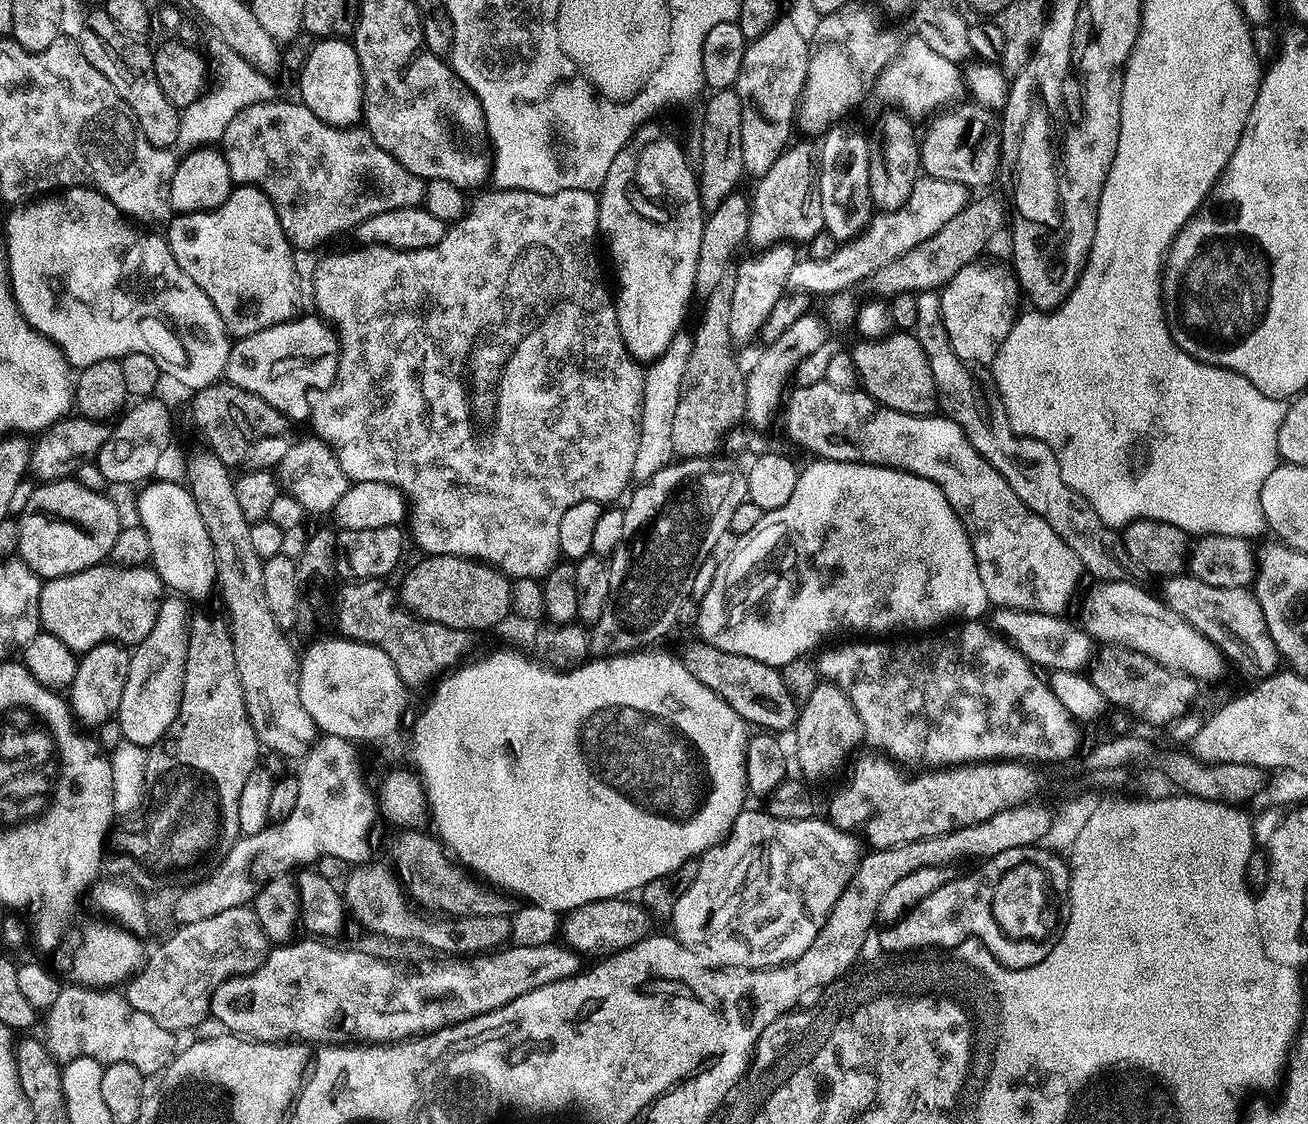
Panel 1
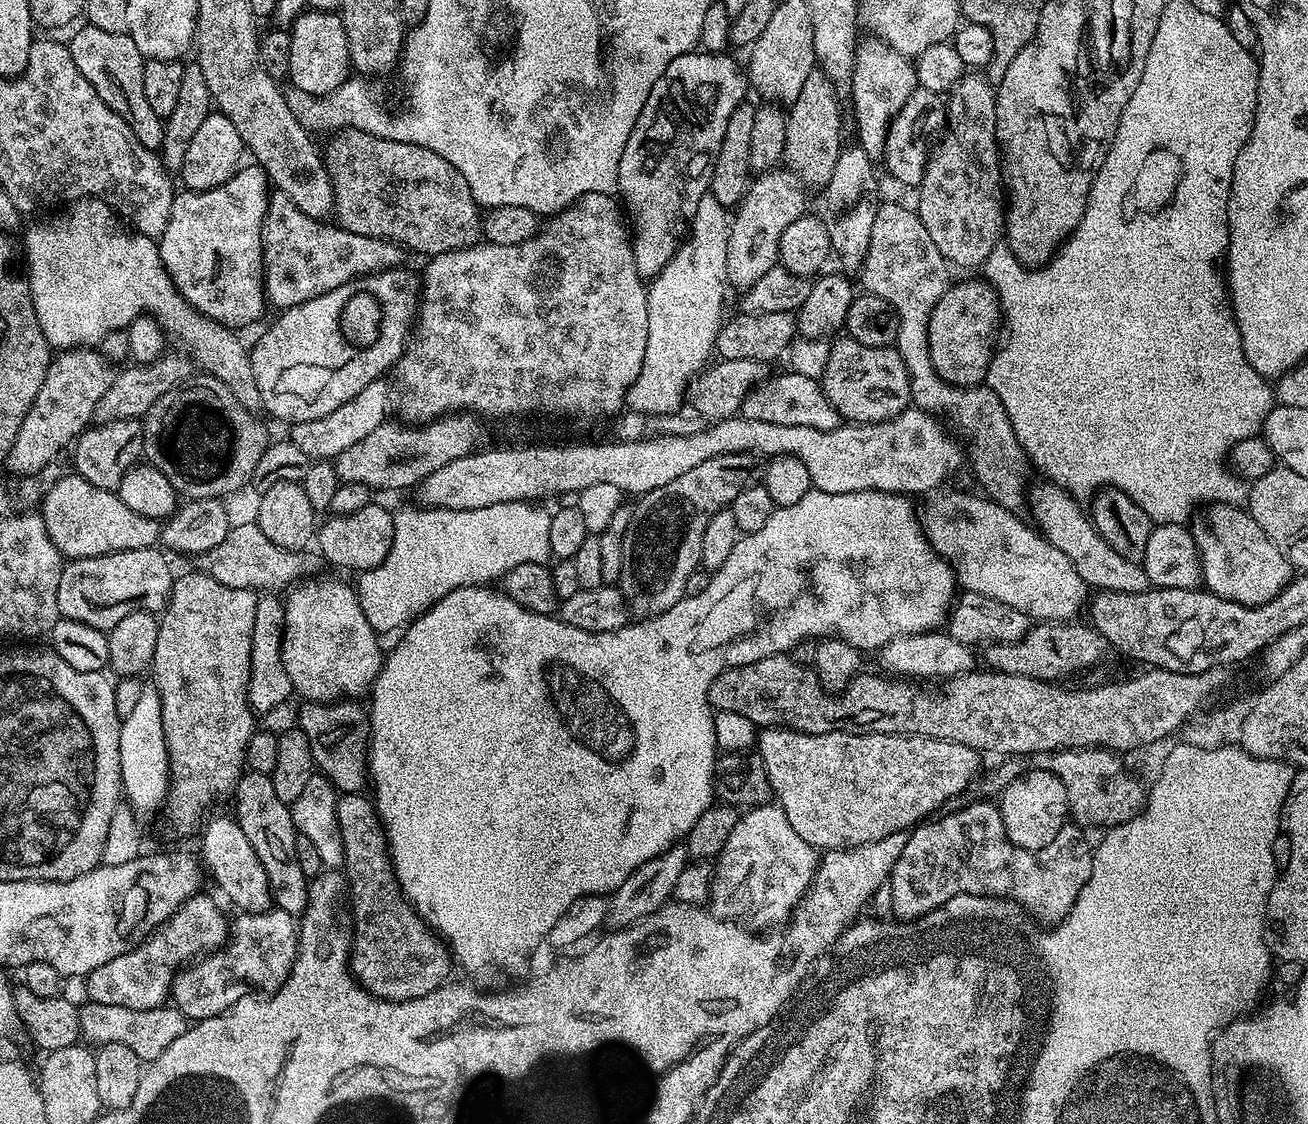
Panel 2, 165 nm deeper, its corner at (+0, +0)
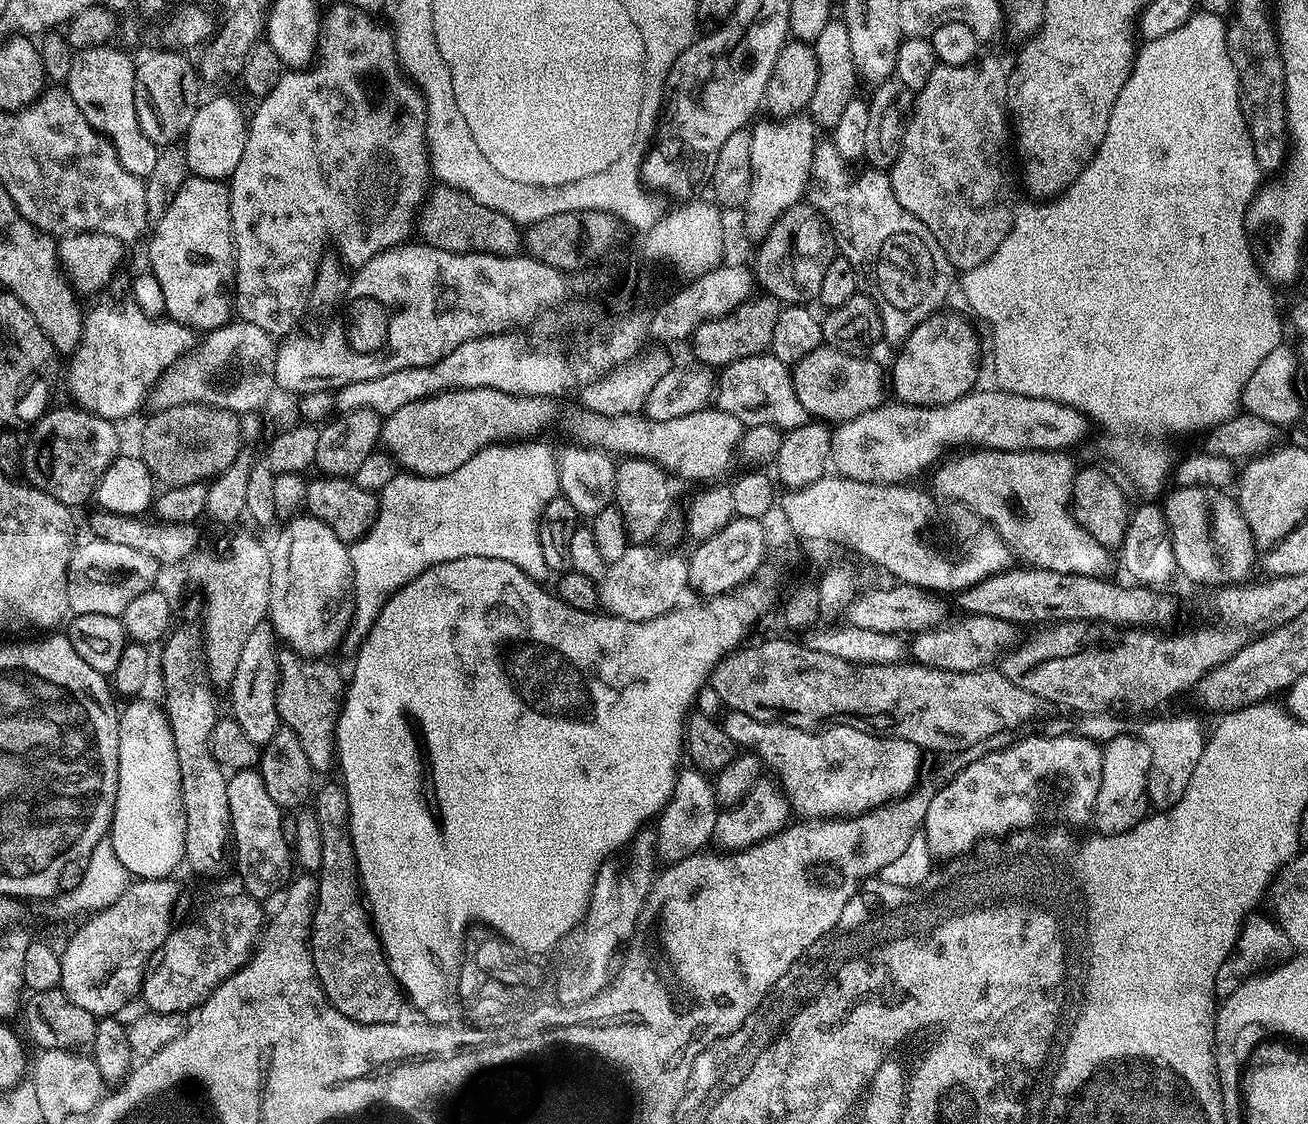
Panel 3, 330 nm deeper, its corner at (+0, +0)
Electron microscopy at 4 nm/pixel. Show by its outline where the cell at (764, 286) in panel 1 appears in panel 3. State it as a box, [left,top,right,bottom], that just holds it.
[742,114,818,242]

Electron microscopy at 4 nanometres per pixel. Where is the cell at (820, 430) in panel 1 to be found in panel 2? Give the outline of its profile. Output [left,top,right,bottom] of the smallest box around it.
[739,370,841,430]

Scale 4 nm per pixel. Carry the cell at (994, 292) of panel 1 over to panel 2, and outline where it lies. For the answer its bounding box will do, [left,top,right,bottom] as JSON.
[928,278,1002,388]

